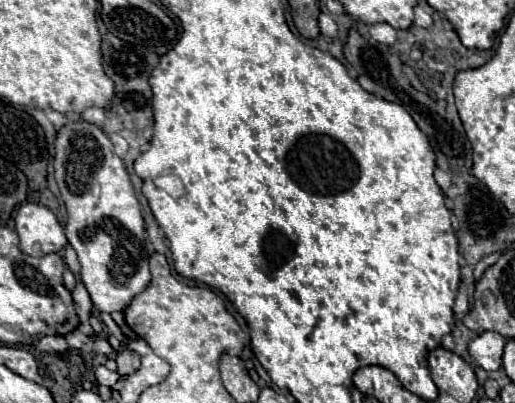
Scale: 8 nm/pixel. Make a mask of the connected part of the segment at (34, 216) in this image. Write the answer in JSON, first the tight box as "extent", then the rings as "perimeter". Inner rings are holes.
{"extent":[16,202,68,258],"perimeter":[[[26,202],[18,208],[16,232],[20,236],[20,250],[36,258],[60,252],[68,244],[56,216],[46,206],[34,202]]]}

